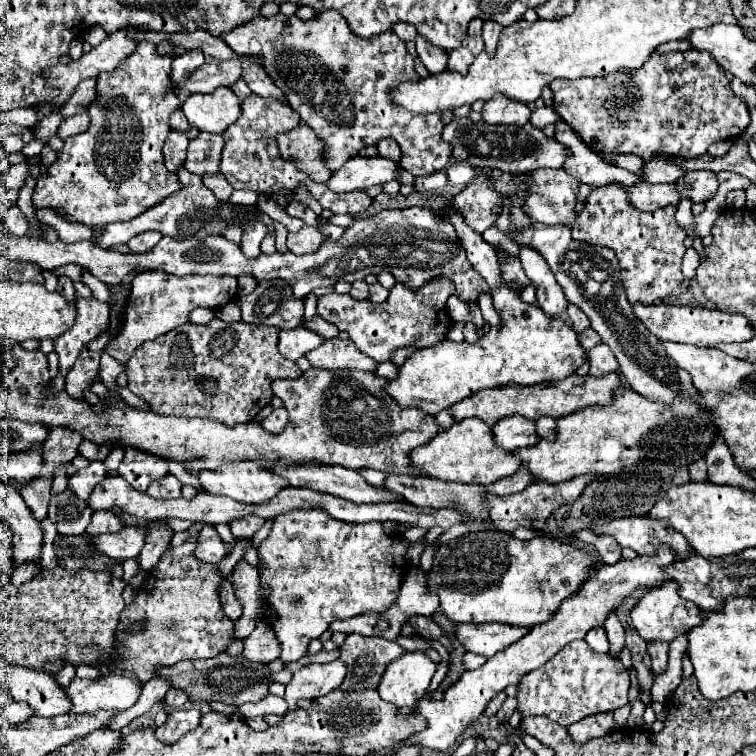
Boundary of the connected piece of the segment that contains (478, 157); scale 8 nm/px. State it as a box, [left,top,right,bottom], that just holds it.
[442,118,572,172]

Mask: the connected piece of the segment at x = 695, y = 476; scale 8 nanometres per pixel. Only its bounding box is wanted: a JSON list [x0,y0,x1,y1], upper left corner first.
[688,460,706,480]

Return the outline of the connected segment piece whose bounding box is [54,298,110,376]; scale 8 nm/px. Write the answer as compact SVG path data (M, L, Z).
M78 298L78 314L76 314L76 322L72 326L72 330L60 334L54 338L54 352L60 358L60 372L62 376L66 376L80 350L96 340L98 336L102 336L102 332L106 332L108 328L108 314L110 314L110 306L104 302L98 302L94 298Z

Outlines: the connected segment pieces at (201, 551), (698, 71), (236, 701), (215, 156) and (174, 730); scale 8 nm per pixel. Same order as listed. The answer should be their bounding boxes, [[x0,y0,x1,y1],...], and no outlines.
[[194,526,226,564],[550,52,750,162],[154,652,270,706],[184,132,224,176],[156,708,200,744]]

